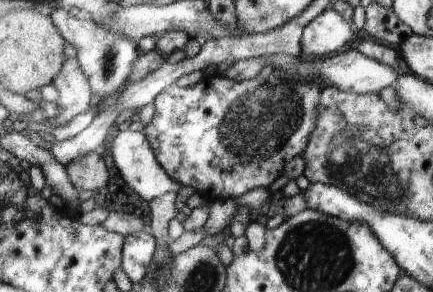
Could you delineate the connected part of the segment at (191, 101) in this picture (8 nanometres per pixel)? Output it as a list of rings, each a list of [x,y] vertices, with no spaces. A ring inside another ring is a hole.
[[[217,74],[205,75],[200,81],[187,88],[178,87],[175,83],[168,86],[164,91],[161,91],[154,99],[155,114],[152,121],[144,126],[142,133],[149,139],[151,147],[154,149],[155,155],[159,163],[163,166],[164,171],[167,171],[172,179],[179,181],[181,185],[190,185],[197,193],[202,195],[207,202],[212,200],[236,199],[247,191],[255,190],[256,188],[266,188],[273,181],[282,175],[284,165],[298,157],[304,150],[307,149],[308,142],[311,141],[311,135],[315,131],[316,122],[319,115],[319,103],[322,98],[322,85],[318,82],[307,82],[306,80],[283,80],[270,75],[269,78],[262,78],[260,74],[249,80],[237,82],[229,80]]]

